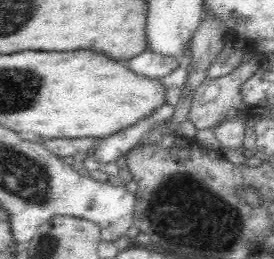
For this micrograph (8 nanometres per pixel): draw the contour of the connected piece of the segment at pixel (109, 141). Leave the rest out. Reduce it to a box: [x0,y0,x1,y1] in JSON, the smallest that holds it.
[92,103,175,164]

